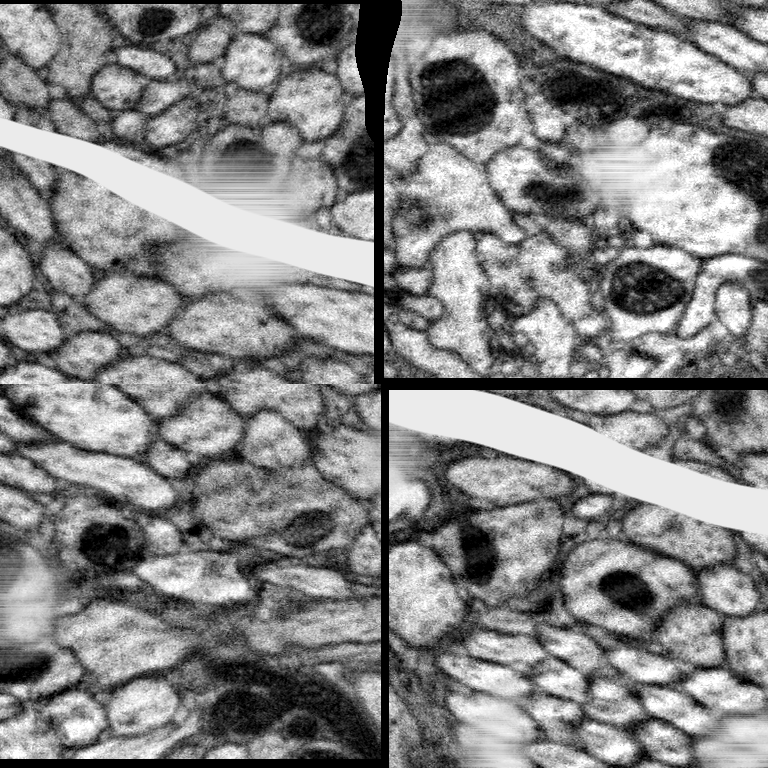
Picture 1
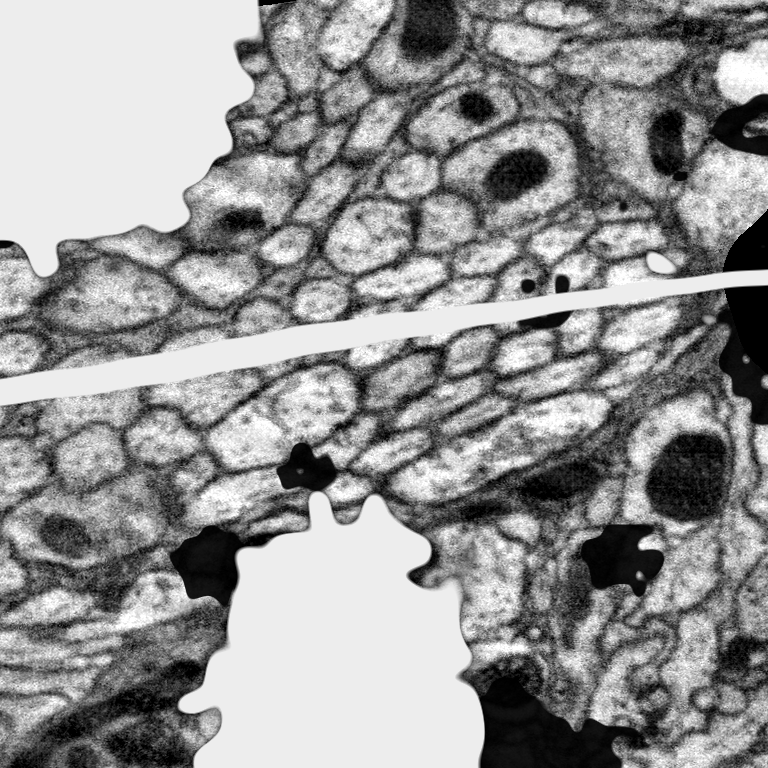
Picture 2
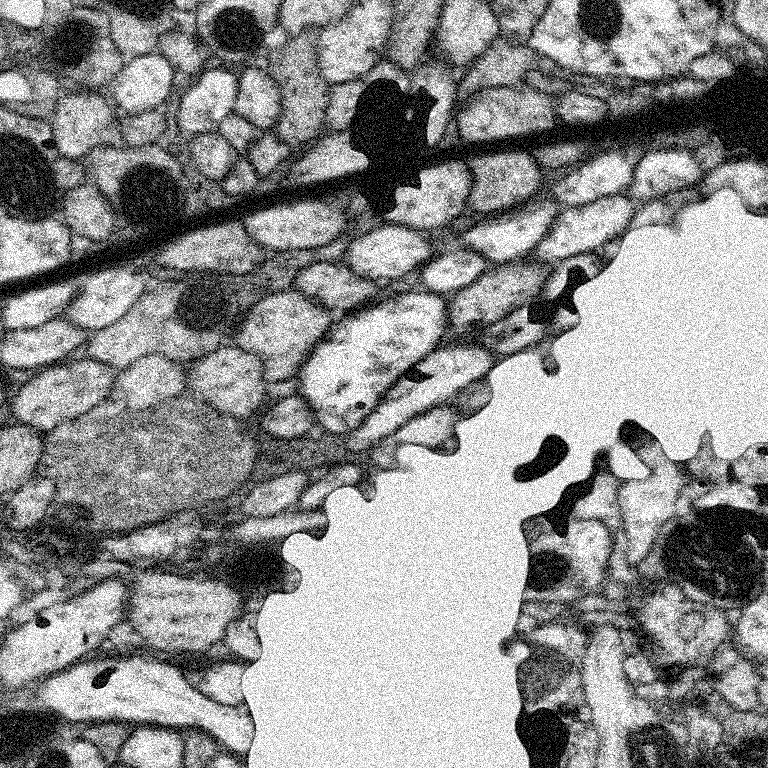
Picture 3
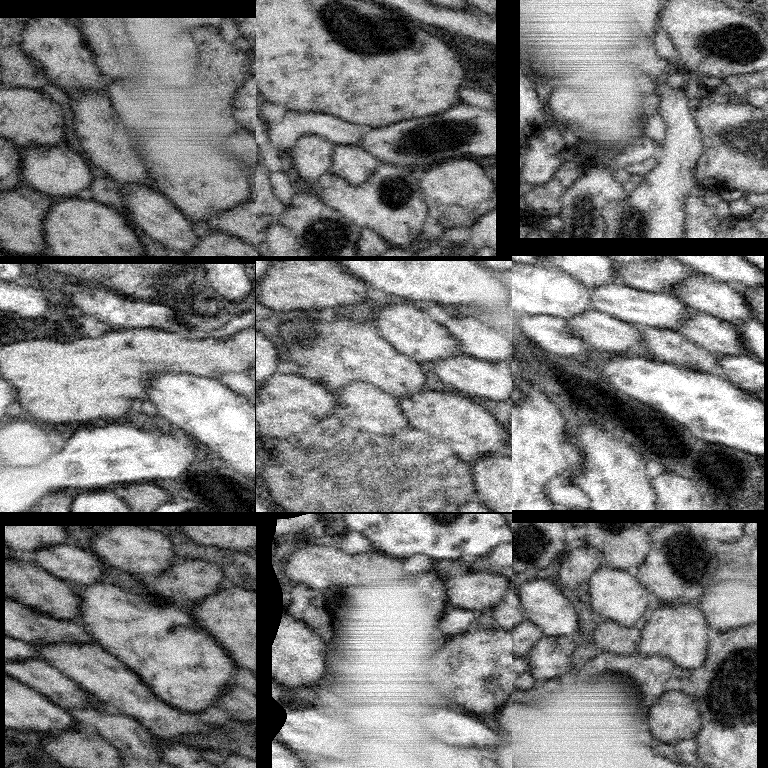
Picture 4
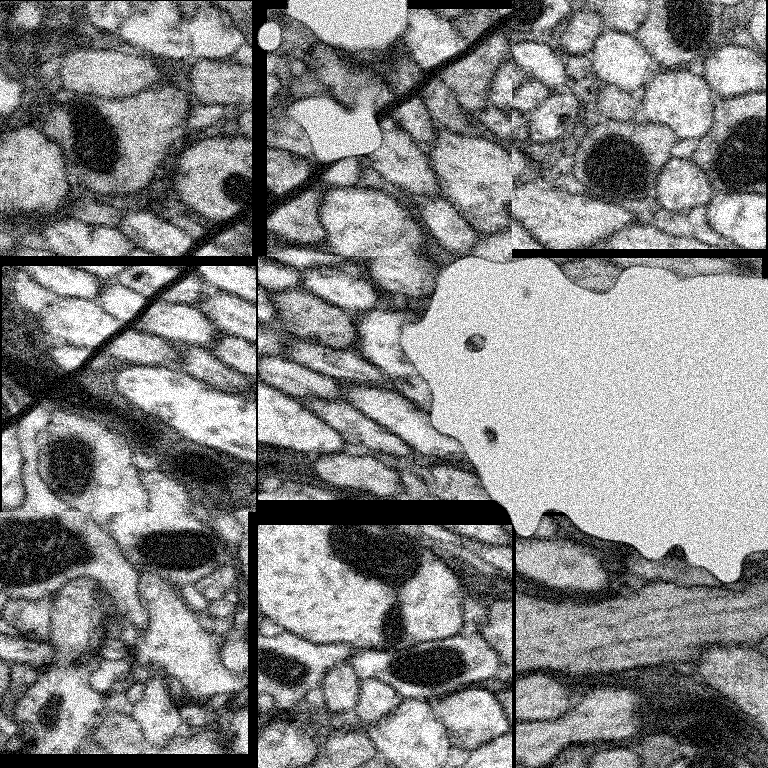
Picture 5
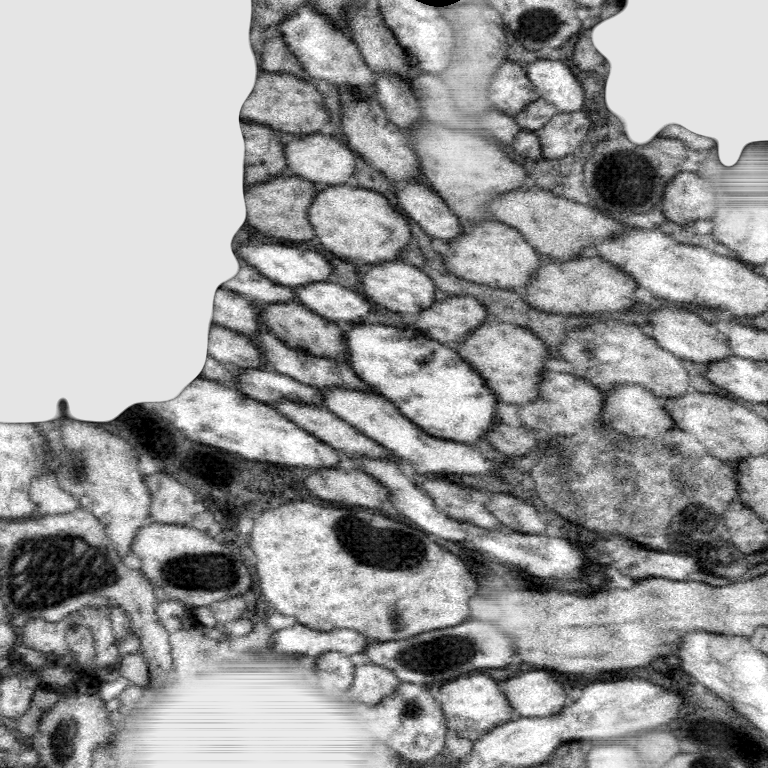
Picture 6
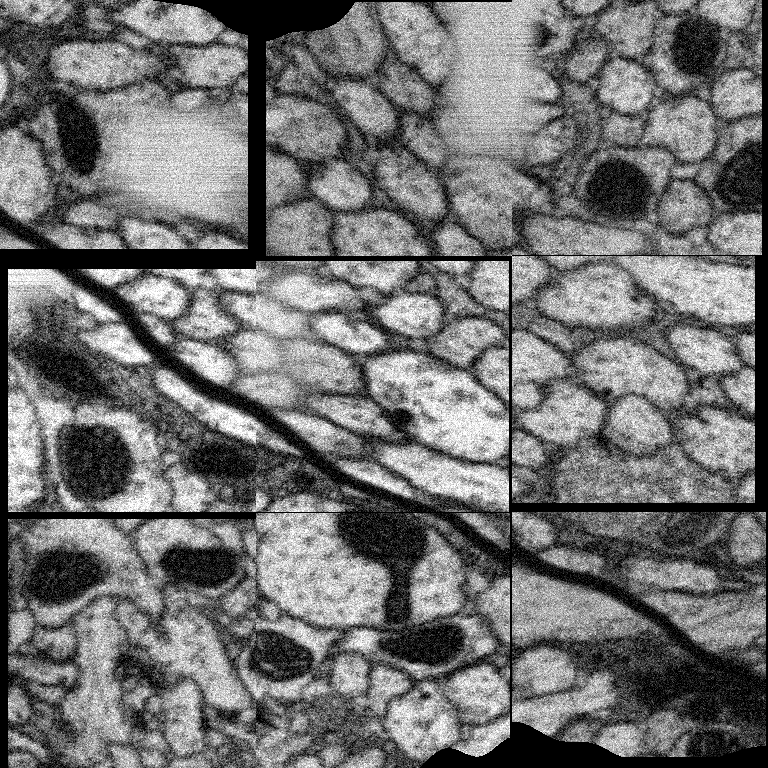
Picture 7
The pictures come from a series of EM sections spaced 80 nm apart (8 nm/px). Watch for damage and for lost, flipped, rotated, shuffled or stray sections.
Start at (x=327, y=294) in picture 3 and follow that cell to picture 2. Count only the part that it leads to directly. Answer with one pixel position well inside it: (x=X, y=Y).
(x=266, y=325)

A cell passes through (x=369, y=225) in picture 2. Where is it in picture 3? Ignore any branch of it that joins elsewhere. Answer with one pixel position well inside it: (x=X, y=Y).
(x=427, y=191)

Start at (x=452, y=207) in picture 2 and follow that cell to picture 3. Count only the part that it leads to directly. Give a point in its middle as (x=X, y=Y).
(x=501, y=178)

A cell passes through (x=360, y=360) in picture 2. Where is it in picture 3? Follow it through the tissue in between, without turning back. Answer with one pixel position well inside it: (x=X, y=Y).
(x=449, y=273)

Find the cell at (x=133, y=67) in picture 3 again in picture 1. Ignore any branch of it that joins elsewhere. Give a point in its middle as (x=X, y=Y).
(x=253, y=61)

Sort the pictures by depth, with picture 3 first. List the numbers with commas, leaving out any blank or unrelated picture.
3, 4, 6, 5, 7, 1, 2

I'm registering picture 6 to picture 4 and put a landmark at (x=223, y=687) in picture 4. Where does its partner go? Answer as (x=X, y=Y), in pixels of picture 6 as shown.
(x=474, y=418)

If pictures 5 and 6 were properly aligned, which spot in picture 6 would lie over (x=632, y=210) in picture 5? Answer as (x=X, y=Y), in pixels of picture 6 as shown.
(x=640, y=224)

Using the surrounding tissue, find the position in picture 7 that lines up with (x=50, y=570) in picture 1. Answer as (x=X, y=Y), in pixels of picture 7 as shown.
(x=449, y=552)

